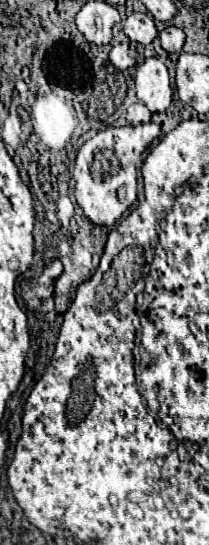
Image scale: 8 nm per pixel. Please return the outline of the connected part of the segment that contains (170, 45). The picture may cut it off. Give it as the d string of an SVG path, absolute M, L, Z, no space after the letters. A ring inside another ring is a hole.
M167 25L161 33L159 33L159 39L161 39L161 47L169 53L173 51L181 51L183 43L185 43L185 33L181 27L175 27L175 25Z

